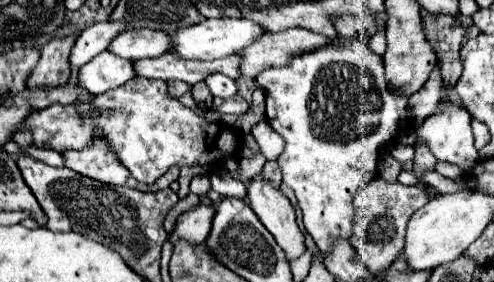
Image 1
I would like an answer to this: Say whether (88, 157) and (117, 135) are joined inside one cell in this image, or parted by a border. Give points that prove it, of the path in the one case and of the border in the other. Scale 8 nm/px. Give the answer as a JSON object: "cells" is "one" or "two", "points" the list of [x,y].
{"cells":"two","points":[[61,152],[70,149],[83,149],[92,139],[105,138],[111,145],[113,152],[116,152],[120,161],[132,174]]}

